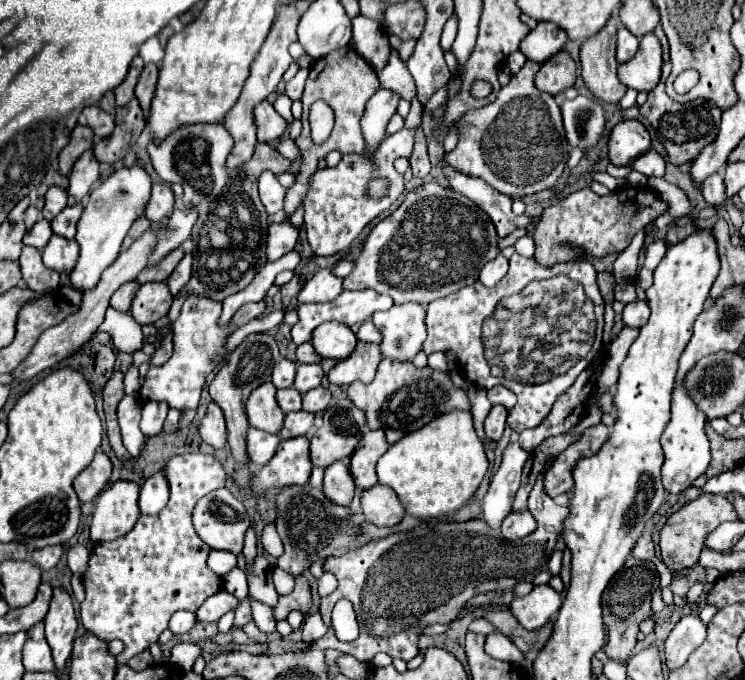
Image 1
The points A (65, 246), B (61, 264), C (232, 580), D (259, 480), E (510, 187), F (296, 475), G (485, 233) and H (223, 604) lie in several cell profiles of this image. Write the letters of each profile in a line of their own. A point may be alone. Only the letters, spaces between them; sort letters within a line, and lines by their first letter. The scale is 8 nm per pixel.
A B
C
D F
E
G
H

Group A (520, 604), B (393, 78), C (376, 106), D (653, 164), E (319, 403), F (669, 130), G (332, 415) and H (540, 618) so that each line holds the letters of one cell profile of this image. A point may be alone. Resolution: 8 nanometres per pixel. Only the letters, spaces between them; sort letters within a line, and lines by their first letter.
A H
B
C
D
E
F
G

